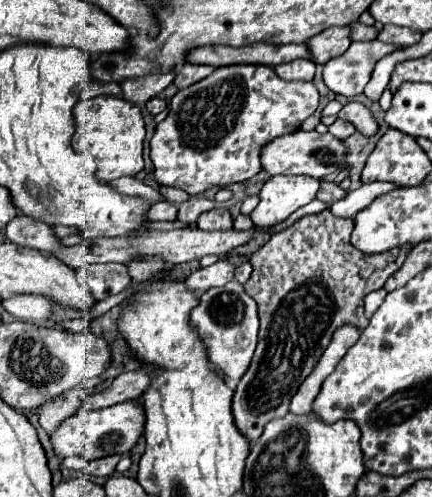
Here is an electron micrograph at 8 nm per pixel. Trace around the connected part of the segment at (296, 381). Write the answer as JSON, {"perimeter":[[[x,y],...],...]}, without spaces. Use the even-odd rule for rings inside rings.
{"perimeter":[[[329,209],[319,215],[307,215],[307,217],[301,217],[289,229],[285,229],[283,233],[273,235],[249,259],[249,263],[253,265],[253,273],[251,273],[251,279],[245,283],[245,293],[259,307],[261,329],[259,329],[259,343],[257,343],[253,361],[247,373],[241,377],[233,395],[235,425],[249,441],[255,441],[271,419],[277,419],[289,413],[291,397],[297,393],[299,385],[309,377],[309,373],[317,365],[321,353],[327,349],[333,333],[339,327],[353,325],[359,331],[363,331],[369,325],[369,319],[365,317],[365,311],[363,311],[365,295],[375,289],[381,289],[385,281],[403,265],[407,253],[411,251],[411,245],[403,245],[377,255],[359,253],[359,249],[355,249],[349,243],[353,225],[355,225],[353,219],[335,217]]]}

